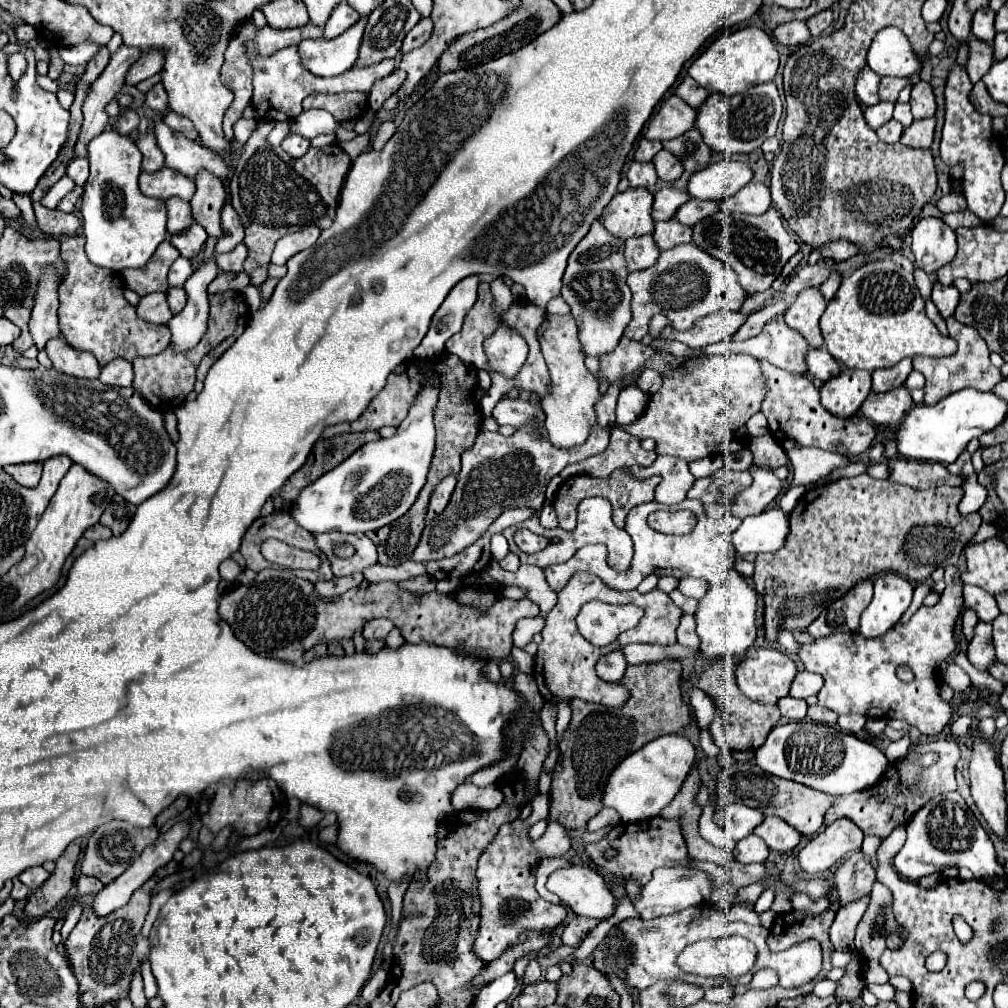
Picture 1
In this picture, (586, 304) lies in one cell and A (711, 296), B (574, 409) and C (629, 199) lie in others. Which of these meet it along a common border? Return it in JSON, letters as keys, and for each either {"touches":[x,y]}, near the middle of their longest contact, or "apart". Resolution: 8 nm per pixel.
{"A":{"touches":[629,303]},"B":{"touches":[578,334]},"C":{"touches":[609,231]}}

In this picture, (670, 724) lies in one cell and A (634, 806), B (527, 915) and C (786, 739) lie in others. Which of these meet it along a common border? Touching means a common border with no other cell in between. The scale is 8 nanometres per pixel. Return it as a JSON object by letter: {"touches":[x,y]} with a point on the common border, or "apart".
{"A":{"touches":[628,756]},"B":{"touches":[561,824]},"C":"apart"}

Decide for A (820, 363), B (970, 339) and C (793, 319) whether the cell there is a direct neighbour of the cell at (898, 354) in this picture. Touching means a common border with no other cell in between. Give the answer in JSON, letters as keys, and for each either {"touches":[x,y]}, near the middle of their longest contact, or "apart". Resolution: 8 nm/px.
{"A":{"touches":[833,357]},"B":{"touches":[941,356]},"C":{"touches":[819,325]}}

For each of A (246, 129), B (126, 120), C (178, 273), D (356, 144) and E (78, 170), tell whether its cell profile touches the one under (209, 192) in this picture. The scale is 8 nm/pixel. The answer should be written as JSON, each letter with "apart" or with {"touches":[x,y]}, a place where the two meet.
{"A":"apart","B":"apart","C":"apart","D":"apart","E":"apart"}

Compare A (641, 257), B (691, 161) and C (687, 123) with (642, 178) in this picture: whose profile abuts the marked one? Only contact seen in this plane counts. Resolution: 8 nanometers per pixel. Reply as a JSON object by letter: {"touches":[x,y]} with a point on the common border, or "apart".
{"A":"apart","B":"apart","C":"apart"}

